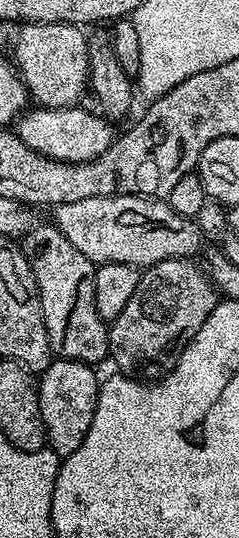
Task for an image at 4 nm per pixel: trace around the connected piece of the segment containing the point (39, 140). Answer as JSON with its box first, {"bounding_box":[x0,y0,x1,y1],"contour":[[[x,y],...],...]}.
{"bounding_box":[16,106,116,164],"contour":[[[34,106],[17,121],[16,131],[28,147],[41,152],[43,156],[79,164],[96,158],[104,154],[104,150],[108,150],[116,135],[115,129],[110,129],[109,123],[111,124],[111,121],[105,115],[82,110],[77,106],[69,108]]]}

